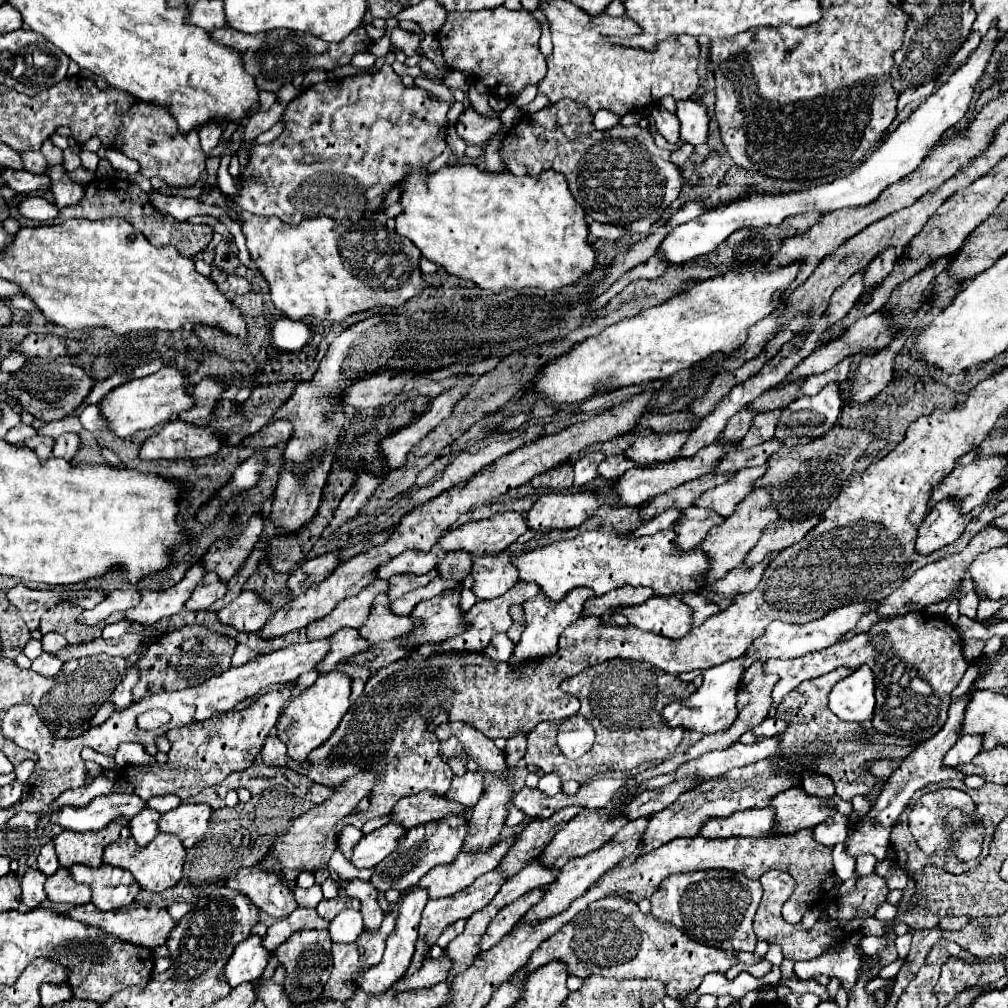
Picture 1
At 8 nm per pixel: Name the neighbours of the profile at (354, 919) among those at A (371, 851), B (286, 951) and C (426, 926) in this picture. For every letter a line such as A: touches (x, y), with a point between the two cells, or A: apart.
A: apart
B: touches (329, 936)
C: apart

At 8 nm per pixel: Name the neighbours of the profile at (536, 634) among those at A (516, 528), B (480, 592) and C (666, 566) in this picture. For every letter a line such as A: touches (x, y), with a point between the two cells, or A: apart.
A: apart
B: apart
C: touches (567, 594)

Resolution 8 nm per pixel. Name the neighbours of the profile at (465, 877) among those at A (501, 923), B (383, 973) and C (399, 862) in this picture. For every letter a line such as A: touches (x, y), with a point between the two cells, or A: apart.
A: apart
B: touches (425, 889)
C: touches (437, 865)

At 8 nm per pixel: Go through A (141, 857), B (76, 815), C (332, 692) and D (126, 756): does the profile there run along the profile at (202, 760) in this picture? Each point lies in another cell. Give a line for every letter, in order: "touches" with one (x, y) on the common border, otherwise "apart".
A: apart
B: touches (139, 796)
C: touches (283, 710)
D: touches (135, 764)

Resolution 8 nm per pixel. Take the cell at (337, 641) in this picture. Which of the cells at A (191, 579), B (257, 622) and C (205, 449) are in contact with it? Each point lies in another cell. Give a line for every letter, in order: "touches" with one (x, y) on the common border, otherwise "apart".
A: apart
B: apart
C: apart

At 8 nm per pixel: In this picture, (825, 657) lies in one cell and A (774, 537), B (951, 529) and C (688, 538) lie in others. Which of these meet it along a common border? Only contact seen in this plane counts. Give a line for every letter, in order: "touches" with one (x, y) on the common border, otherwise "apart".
A: apart
B: apart
C: apart

